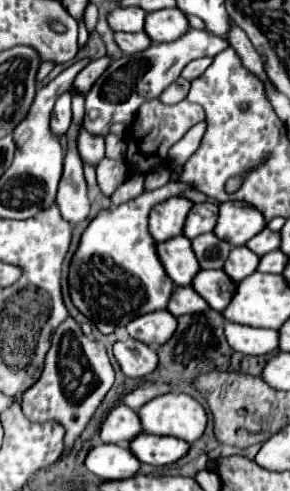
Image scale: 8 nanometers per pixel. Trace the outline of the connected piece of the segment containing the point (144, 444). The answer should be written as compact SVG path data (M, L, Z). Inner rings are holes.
M139 433L129 443L129 449L141 463L161 467L161 465L171 465L171 463L179 461L189 451L189 443L175 439L175 437Z

